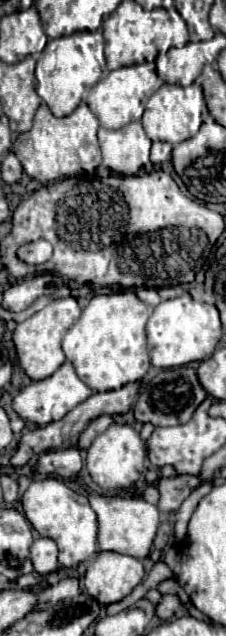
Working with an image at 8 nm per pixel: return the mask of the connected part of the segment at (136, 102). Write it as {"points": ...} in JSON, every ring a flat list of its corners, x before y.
{"points":[[145,62,145,64,137,64,137,66,127,66,127,68,119,68,109,72,107,78,103,78,97,86,91,86,83,92,81,102,87,102,87,106,93,110,93,114,97,116,99,128,109,128,109,130,119,130,123,126,127,126,129,122,141,120,143,110,147,100,151,98,153,92,159,90,161,86,161,78,155,72,155,64,153,62]]}

